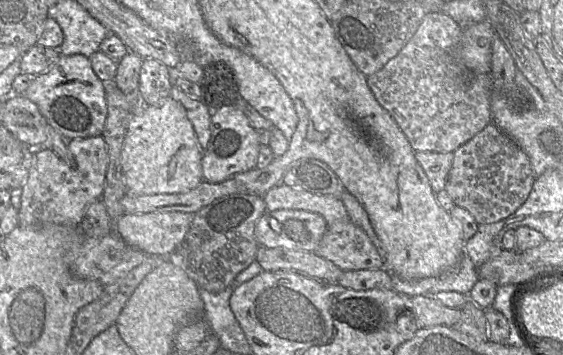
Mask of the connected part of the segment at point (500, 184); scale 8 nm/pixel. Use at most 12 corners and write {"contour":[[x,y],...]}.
{"contour":[[493,123],[453,153],[444,190],[478,225],[509,217],[535,180]]}

